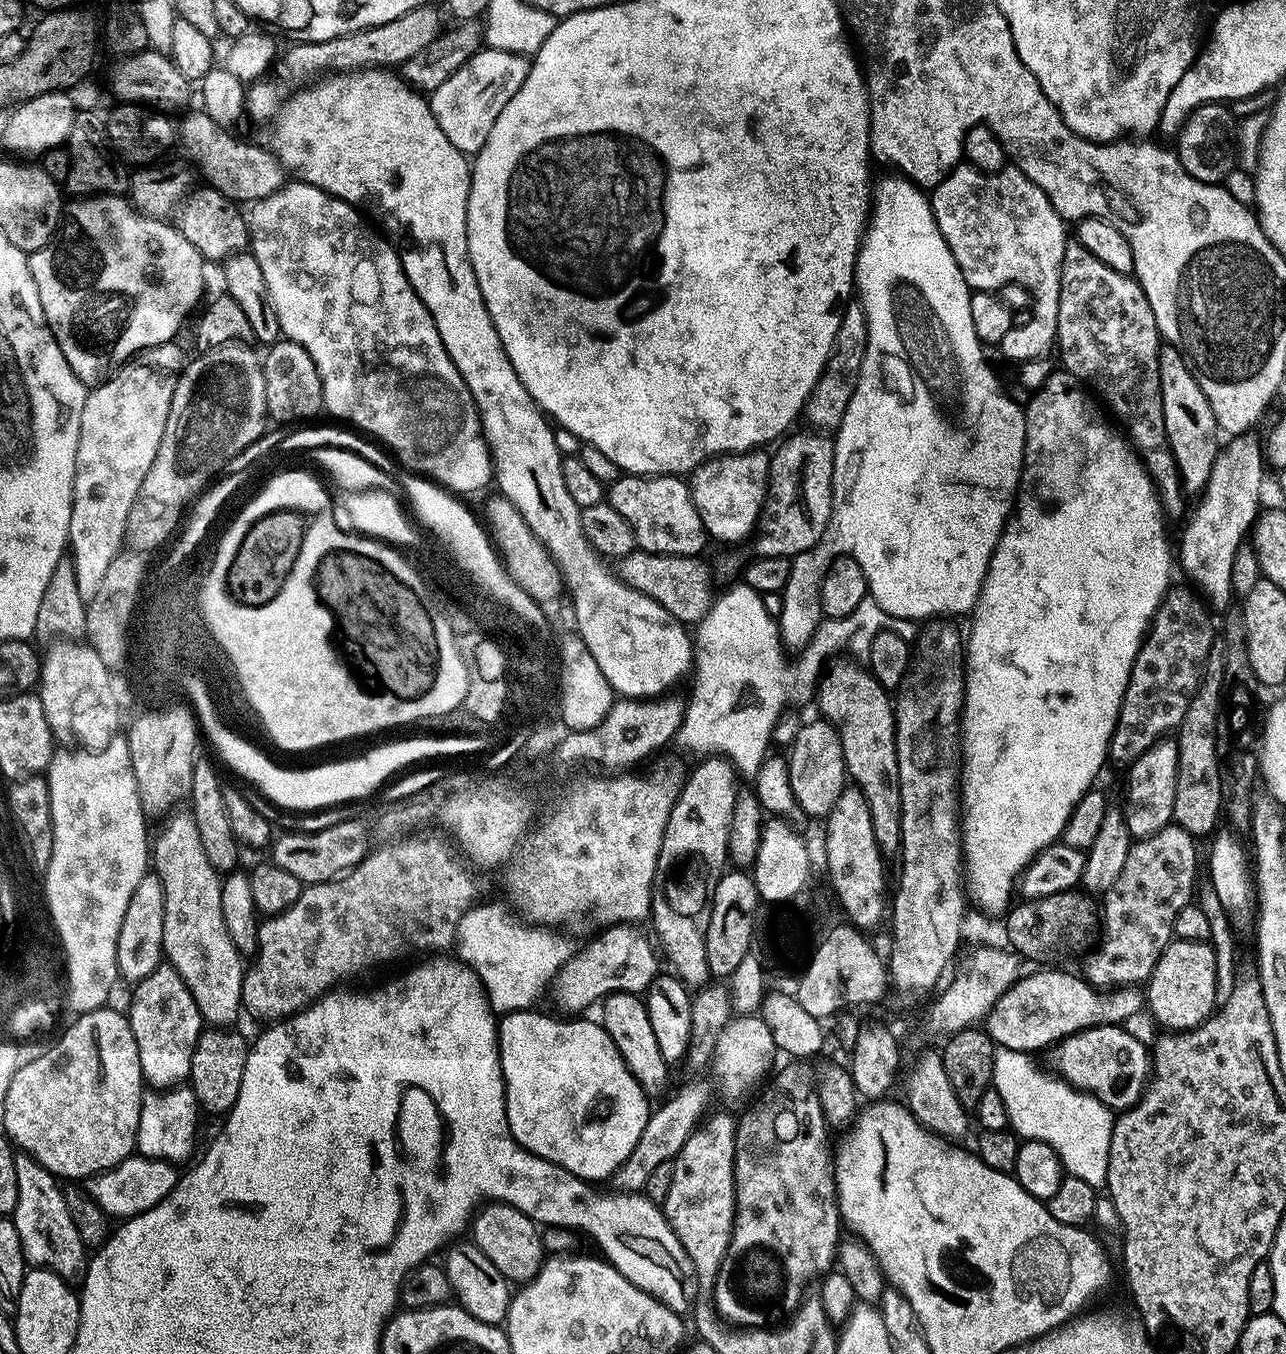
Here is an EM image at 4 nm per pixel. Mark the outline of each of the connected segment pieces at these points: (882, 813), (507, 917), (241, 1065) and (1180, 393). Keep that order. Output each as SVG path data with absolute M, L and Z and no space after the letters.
M852 658L829 663L818 681L814 704L820 707L819 715L831 724L842 742L844 765L851 783L859 787L870 806L876 839L885 849L896 850L900 847L900 784L894 700L889 689L880 685L869 669L860 664L863 663Z
M482 904L469 908L456 927L454 948L460 951L459 959L472 965L476 977L484 983L493 1012L531 1009L540 991L555 981L556 973L574 955L574 947L559 931L529 926L515 911L507 912L500 904Z
M205 1027L197 1040L190 1060L188 1080L196 1095L197 1105L208 1112L231 1112L238 1102L238 1090L242 1090L242 1074L246 1070L246 1058L250 1051L249 1041L231 1027Z
M1165 343L1158 358L1158 372L1161 374L1162 411L1165 415L1168 444L1177 462L1180 479L1185 493L1200 494L1207 486L1211 467L1217 452L1222 447L1222 431L1215 420L1214 410L1202 394L1202 386L1194 378L1184 355L1170 343Z

